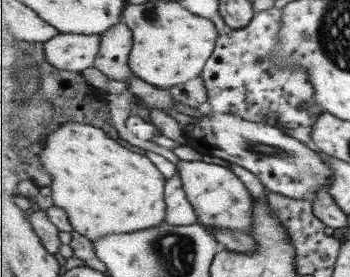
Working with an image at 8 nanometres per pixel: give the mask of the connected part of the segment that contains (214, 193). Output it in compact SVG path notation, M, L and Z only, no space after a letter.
M183 160L178 162L178 174L191 204L198 214L199 224L209 232L213 229L231 229L243 231L252 236L254 227L254 198L245 188L245 184L229 168L219 164L209 164L201 160Z

